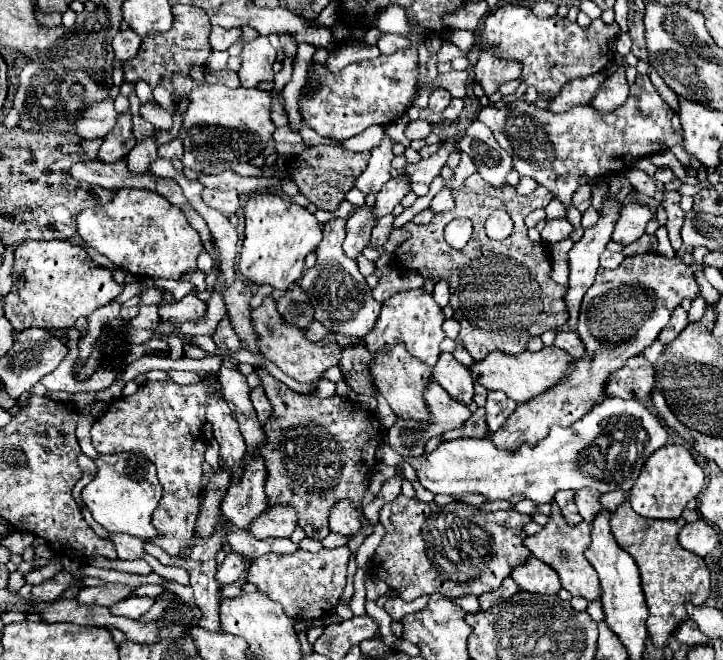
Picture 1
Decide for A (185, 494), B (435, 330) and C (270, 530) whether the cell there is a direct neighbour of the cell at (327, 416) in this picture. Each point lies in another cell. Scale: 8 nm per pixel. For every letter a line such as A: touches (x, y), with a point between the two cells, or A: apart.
A: apart
B: apart
C: touches (291, 507)

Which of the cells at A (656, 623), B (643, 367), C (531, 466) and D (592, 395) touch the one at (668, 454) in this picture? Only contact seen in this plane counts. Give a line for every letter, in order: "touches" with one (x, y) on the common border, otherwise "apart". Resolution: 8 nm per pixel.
A: touches (649, 517)
B: apart
C: touches (643, 465)
D: apart

